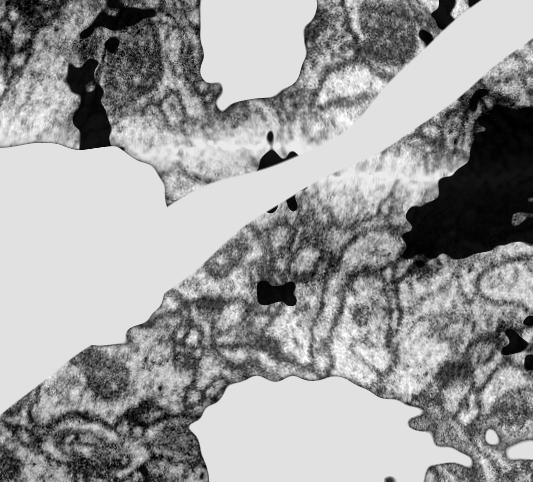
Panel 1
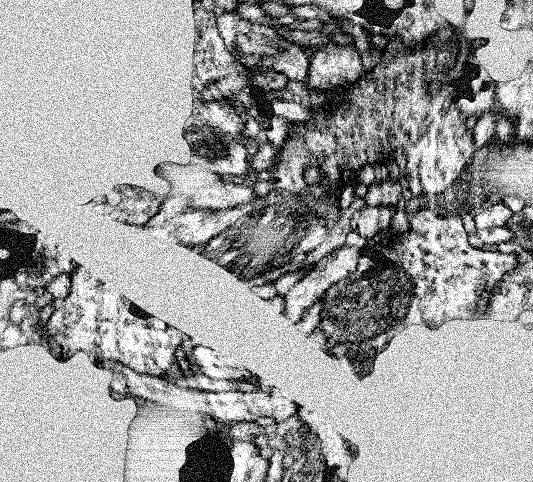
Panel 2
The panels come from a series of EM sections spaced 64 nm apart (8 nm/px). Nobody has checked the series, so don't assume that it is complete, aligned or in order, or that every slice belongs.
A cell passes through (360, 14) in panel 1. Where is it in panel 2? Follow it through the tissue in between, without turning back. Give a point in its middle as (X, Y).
(252, 46)

